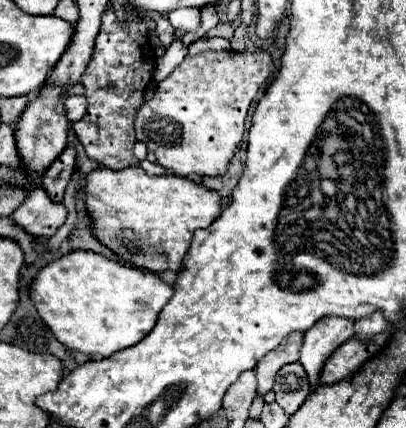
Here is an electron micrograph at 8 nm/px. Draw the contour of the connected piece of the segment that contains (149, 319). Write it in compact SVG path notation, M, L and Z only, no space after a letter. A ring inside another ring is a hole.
M72 250L48 262L30 284L30 300L44 324L52 330L58 342L70 350L88 354L90 358L108 358L118 350L138 344L156 324L160 310L172 296L172 286L162 282L156 274L118 264L88 250Z

